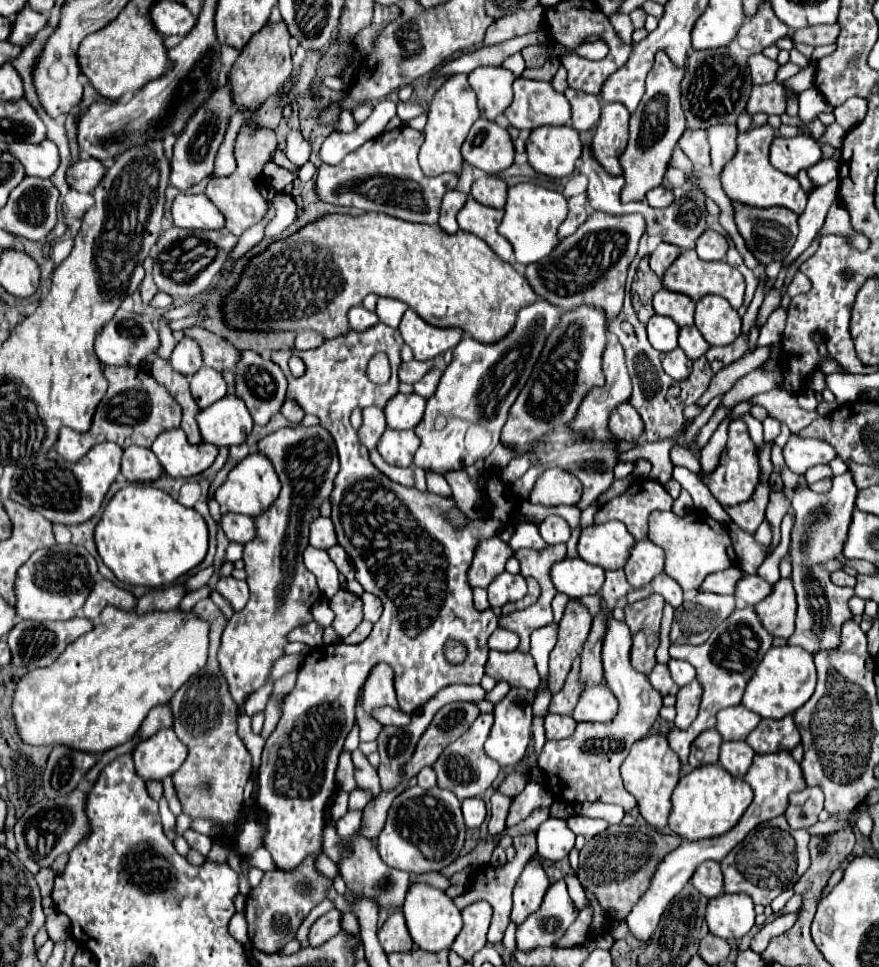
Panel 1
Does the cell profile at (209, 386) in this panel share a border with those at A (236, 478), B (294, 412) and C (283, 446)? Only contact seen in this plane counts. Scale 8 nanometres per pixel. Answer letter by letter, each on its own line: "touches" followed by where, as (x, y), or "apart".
A: apart
B: apart
C: apart

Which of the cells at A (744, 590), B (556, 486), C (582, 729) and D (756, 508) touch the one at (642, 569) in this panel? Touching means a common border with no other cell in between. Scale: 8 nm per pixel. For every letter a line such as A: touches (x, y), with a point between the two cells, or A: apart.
A: apart
B: apart
C: apart
D: apart

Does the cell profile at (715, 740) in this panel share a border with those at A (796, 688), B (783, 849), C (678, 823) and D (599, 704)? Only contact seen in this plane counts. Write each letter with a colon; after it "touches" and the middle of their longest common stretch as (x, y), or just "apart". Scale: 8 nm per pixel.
A: apart
B: apart
C: touches (705, 764)
D: apart

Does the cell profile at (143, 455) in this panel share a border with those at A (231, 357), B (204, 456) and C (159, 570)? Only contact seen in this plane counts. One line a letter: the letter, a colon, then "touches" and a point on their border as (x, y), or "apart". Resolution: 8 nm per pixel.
A: apart
B: touches (158, 460)
C: touches (139, 483)

